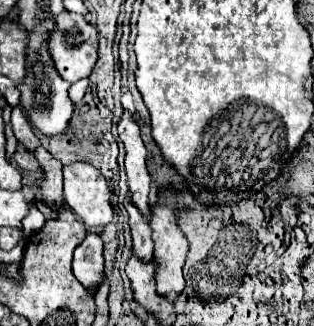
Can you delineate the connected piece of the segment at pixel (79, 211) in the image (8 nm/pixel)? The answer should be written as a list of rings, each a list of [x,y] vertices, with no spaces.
[[[63,165],[63,187],[65,203],[89,229],[99,229],[113,221],[111,189],[93,165]]]

